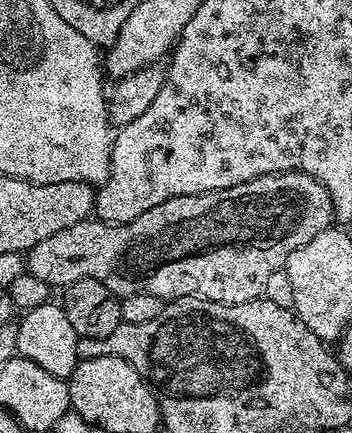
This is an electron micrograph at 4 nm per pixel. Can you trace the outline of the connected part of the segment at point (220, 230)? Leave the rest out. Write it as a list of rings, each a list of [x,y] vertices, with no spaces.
[[[296,171],[272,173],[271,175],[263,175],[259,179],[251,179],[247,183],[239,183],[239,187],[216,189],[210,193],[196,193],[186,197],[176,197],[174,201],[159,203],[159,207],[151,207],[147,211],[143,211],[143,215],[139,215],[122,225],[114,225],[100,219],[88,219],[79,222],[73,227],[59,231],[58,234],[51,235],[50,238],[43,239],[42,242],[35,243],[33,249],[30,249],[27,253],[27,272],[35,276],[36,279],[43,280],[50,287],[57,287],[57,285],[68,287],[79,279],[95,279],[99,283],[103,283],[103,287],[107,287],[118,299],[136,293],[146,293],[158,297],[162,303],[175,301],[179,297],[198,297],[204,301],[214,301],[220,305],[238,305],[239,303],[258,300],[265,292],[267,278],[275,275],[275,271],[284,269],[291,251],[303,247],[303,243],[311,243],[311,239],[315,239],[315,235],[319,235],[323,230],[330,228],[334,221],[331,195],[327,191],[327,187],[323,187],[323,183],[319,183],[306,173]]]

